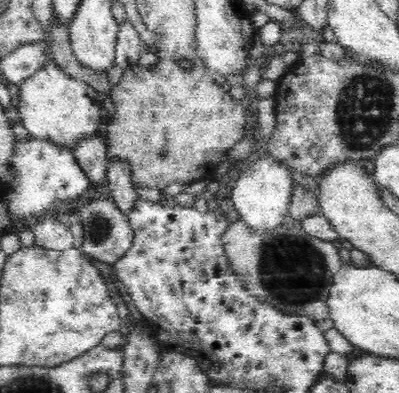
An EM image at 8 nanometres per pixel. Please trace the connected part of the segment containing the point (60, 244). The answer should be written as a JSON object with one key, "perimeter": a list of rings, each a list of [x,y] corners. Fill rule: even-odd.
{"perimeter":[[[54,213],[38,216],[32,230],[35,244],[58,250],[66,250],[73,247],[70,226],[68,227],[60,219],[56,219]]]}

